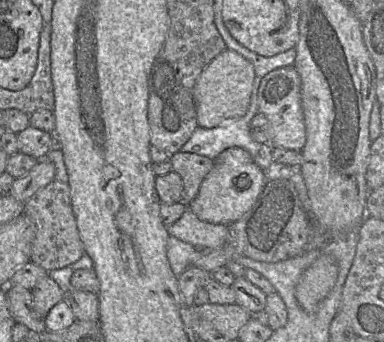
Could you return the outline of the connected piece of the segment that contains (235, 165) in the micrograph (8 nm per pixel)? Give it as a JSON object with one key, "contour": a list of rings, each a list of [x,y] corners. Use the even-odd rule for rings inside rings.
{"contour":[[[240,147],[227,148],[214,160],[214,165],[201,183],[197,196],[187,208],[204,222],[230,225],[252,208],[266,181],[264,170],[246,150]]]}

